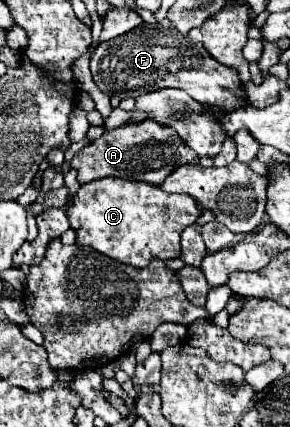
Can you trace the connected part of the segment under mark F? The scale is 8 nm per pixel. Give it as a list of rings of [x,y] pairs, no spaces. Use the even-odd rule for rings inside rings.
[[[142,23],[118,39],[100,43],[90,59],[90,71],[96,87],[108,97],[118,95],[126,99],[162,87],[178,87],[186,89],[186,93],[202,105],[218,107],[222,113],[250,105],[246,91],[242,91],[238,71],[210,57],[202,43],[194,43],[188,35],[162,23]]]

